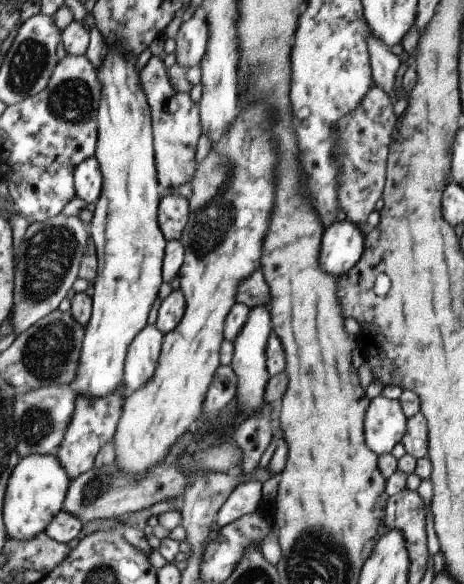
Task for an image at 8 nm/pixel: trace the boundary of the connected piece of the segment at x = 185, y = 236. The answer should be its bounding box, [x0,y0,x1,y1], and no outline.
[111,104,275,476]

